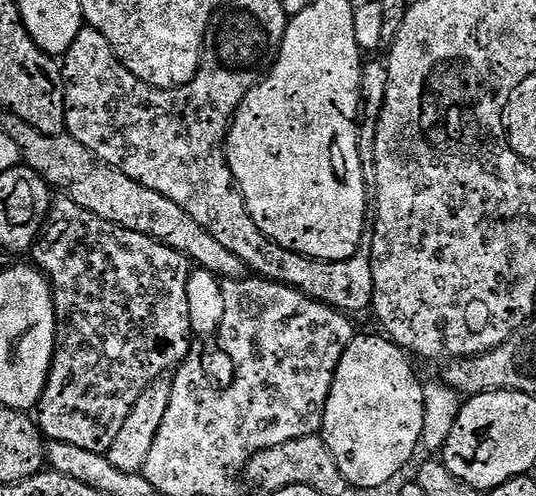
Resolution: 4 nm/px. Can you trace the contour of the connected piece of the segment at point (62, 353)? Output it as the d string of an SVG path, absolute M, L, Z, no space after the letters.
M89 222L85 228L85 240L76 240L69 232L61 232L57 224L50 223L44 229L43 235L35 245L37 252L36 267L44 272L49 287L53 289L53 305L57 308L57 347L53 350L53 364L49 367L49 380L41 395L41 402L35 412L35 423L41 429L41 435L46 441L62 440L71 446L83 446L83 450L108 453L111 442L115 442L119 430L123 430L123 422L127 422L127 414L139 402L139 398L148 390L150 384L160 381L165 368L176 369L185 363L190 355L189 340L193 336L191 330L191 318L189 317L189 302L187 300L187 282L191 271L190 261L185 259L182 252L176 252L157 240L151 239L138 232L132 232L126 228L120 228L118 224L105 224L104 228L97 222Z

